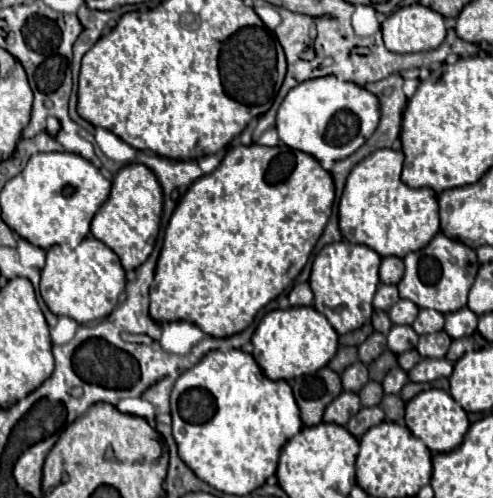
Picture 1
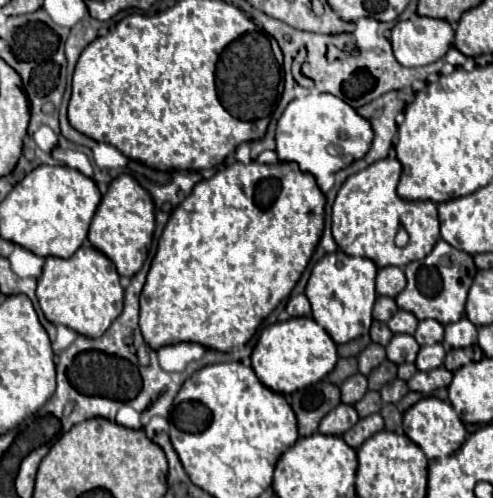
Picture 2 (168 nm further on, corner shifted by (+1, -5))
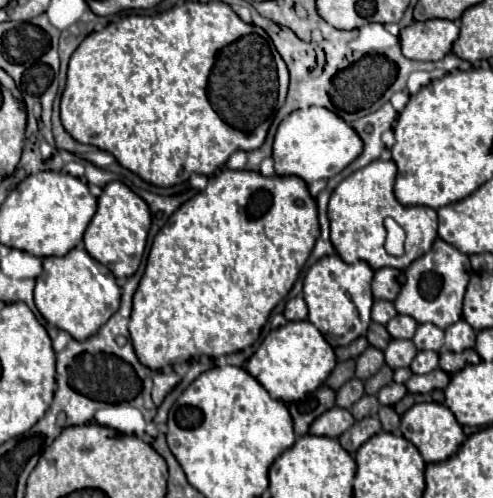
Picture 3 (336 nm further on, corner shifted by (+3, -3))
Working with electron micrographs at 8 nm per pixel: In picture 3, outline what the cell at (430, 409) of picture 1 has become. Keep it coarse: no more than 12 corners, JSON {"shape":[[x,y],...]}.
{"shape":[[421,402],[401,432],[427,462],[447,460],[465,440],[447,406]]}

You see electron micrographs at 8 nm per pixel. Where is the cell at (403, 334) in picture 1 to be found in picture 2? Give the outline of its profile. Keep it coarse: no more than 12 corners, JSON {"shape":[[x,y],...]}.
{"shape":[[395,334],[387,346],[393,364],[415,362],[419,344],[409,334]]}

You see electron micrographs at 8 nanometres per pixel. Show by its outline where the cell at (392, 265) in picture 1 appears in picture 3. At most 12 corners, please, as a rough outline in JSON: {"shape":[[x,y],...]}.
{"shape":[[379,268],[373,296],[393,302],[401,290],[397,268]]}

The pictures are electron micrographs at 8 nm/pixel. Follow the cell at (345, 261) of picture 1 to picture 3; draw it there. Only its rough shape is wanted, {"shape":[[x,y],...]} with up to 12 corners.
{"shape":[[323,256],[307,270],[309,322],[333,348],[367,332],[373,270]]}

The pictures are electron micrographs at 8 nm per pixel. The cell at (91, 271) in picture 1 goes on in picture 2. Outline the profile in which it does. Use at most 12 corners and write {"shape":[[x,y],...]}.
{"shape":[[85,244],[49,256],[37,300],[51,324],[97,338],[121,314],[113,262]]}

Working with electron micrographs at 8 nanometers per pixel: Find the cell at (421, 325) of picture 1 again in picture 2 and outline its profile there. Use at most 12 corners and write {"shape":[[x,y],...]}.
{"shape":[[421,320],[413,336],[421,346],[443,342],[437,320]]}

